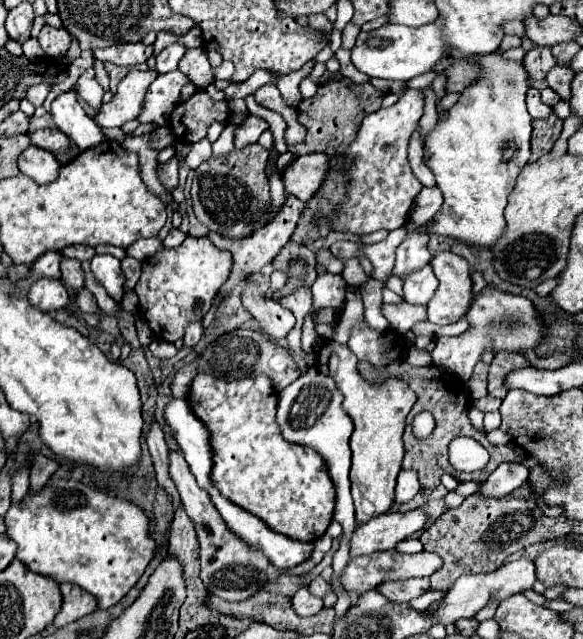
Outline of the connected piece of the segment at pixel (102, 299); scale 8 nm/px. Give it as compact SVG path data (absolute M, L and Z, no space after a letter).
M82 262L82 270L86 270L86 288L96 296L98 308L106 314L112 314L118 308L118 304L106 294L106 290L98 284L98 280L94 280L94 274L90 272L90 262Z

